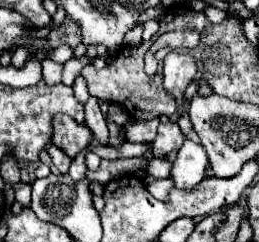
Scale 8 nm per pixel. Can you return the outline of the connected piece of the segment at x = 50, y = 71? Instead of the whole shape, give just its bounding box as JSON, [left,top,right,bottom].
[42,59,62,83]

